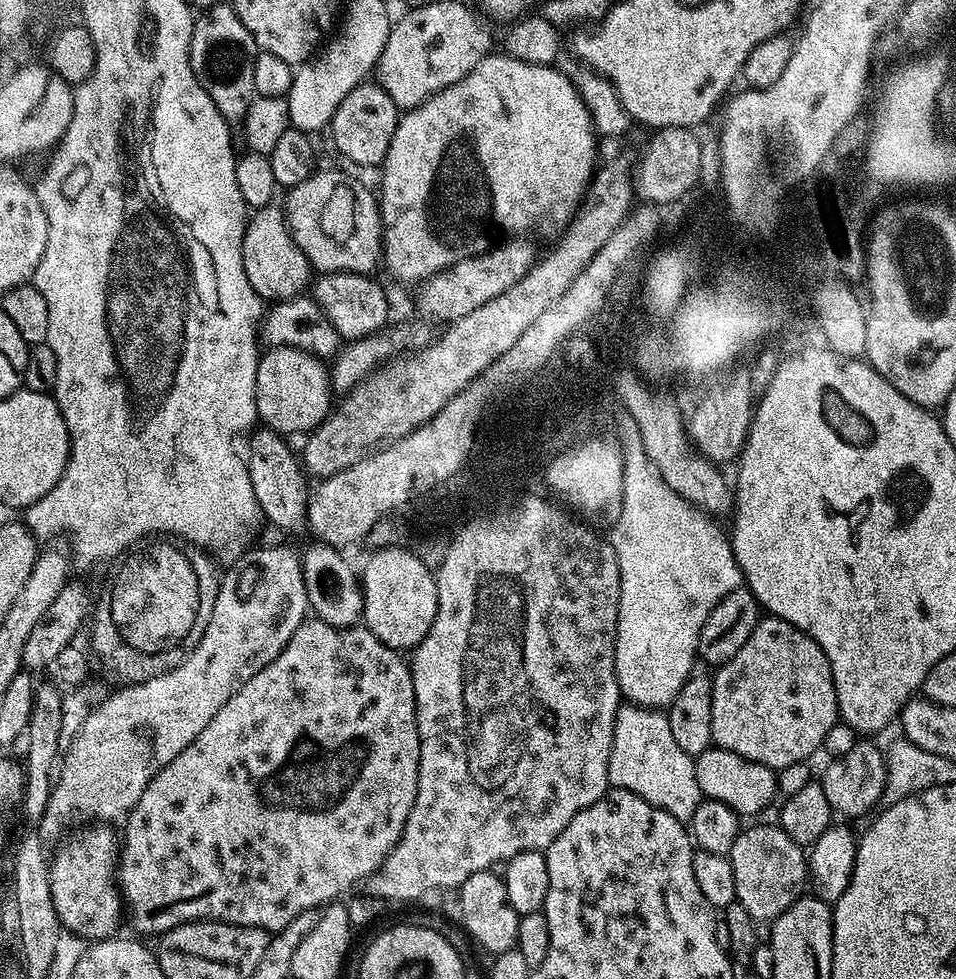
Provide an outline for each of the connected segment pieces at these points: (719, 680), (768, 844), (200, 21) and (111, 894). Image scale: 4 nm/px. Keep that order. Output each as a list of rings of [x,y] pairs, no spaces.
[[[771,614],[754,626],[754,634],[730,662],[715,669],[712,681],[712,742],[750,762],[779,770],[805,763],[823,745],[827,732],[838,723],[840,711],[834,674],[826,654],[802,630]]]
[[[775,823],[745,827],[734,842],[730,859],[734,870],[736,903],[757,922],[777,920],[800,899],[810,876],[805,849],[795,844]]]
[[[213,3],[211,8],[195,17],[190,42],[190,66],[194,70],[194,78],[198,78],[202,90],[206,90],[206,94],[210,94],[210,102],[214,102],[214,106],[218,106],[222,118],[226,121],[243,121],[246,110],[250,110],[250,102],[257,97],[254,90],[254,62],[257,51],[250,30],[246,30],[246,26],[242,26],[238,14],[234,14],[231,3]]]
[[[96,822],[91,826],[81,827],[73,831],[72,836],[56,853],[51,853],[49,863],[50,893],[53,895],[54,910],[61,925],[67,931],[86,939],[88,942],[99,942],[115,937],[120,928],[120,912],[122,916],[122,893],[118,883],[118,861],[121,841],[111,832],[111,827]]]

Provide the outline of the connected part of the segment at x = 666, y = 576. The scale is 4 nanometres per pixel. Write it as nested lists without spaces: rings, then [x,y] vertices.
[[[625,470],[622,474],[620,517],[610,529],[610,543],[618,558],[618,570],[620,571],[620,597],[618,598],[618,622],[616,623],[616,681],[620,687],[620,695],[625,701],[637,704],[639,708],[664,710],[674,702],[674,698],[678,698],[682,686],[688,681],[688,677],[693,675],[692,663],[697,663],[698,660],[700,631],[710,614],[710,610],[714,610],[714,606],[718,606],[718,602],[722,598],[726,598],[726,594],[730,594],[735,588],[744,584],[744,575],[740,572],[738,562],[732,554],[732,547],[725,529],[723,532],[715,525],[717,523],[707,512],[701,512],[689,500],[682,498],[674,490],[666,487],[655,471],[647,471],[631,472],[631,470]]]

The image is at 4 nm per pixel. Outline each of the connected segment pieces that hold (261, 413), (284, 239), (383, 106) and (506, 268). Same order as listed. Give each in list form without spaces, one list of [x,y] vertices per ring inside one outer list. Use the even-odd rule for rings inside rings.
[[[294,347],[269,349],[261,355],[255,372],[256,413],[273,432],[304,436],[315,431],[331,411],[332,399],[331,375],[319,357]]]
[[[276,206],[261,208],[251,213],[242,238],[242,266],[246,270],[250,286],[254,286],[260,299],[265,302],[294,299],[309,287],[314,276],[311,262],[288,233],[284,213]]]
[[[365,82],[354,86],[346,98],[332,115],[330,133],[336,148],[348,160],[356,164],[365,164],[366,167],[375,169],[383,165],[386,150],[390,150],[390,138],[394,138],[394,130],[398,119],[396,103],[386,94],[379,83]],[[376,164],[376,165],[375,165]]]
[[[528,238],[505,239],[487,252],[479,252],[476,256],[459,260],[451,268],[444,268],[423,281],[415,289],[416,308],[428,320],[451,322],[466,318],[466,314],[471,314],[478,310],[478,306],[490,302],[490,298],[498,298],[498,294],[510,290],[510,286],[518,283],[532,269],[537,259],[538,252],[532,249]]]

